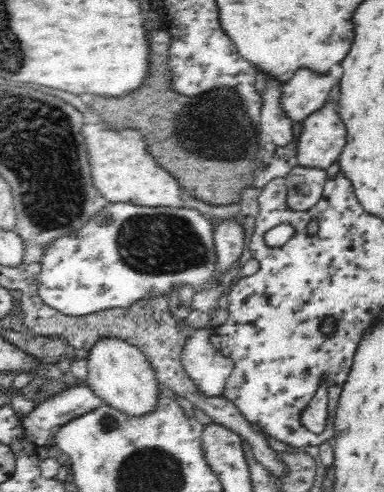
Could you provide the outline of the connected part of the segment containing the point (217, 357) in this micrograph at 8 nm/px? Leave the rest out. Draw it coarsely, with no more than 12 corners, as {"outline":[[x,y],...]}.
{"outline":[[211,323],[181,352],[186,373],[208,395],[222,393],[236,363],[213,343]]}

